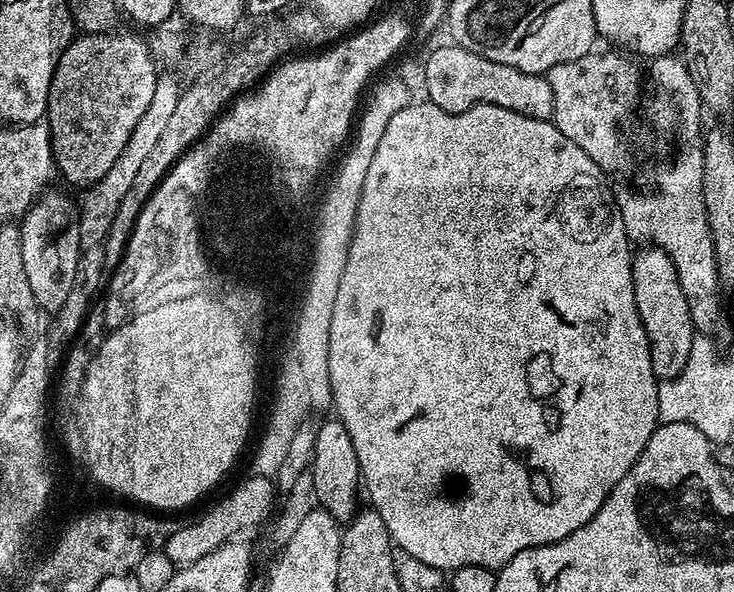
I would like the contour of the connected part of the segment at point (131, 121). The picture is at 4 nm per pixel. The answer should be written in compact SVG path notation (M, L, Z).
M120 31L77 35L66 46L62 58L58 58L58 66L50 82L46 123L52 136L52 153L57 173L61 177L64 175L72 184L92 185L110 170L154 95L158 64L151 47L138 37Z

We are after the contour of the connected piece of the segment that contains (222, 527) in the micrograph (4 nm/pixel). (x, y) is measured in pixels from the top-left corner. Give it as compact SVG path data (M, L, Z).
M249 474L229 496L224 496L213 508L208 508L193 524L181 523L164 541L163 555L170 558L178 566L198 562L198 558L206 558L214 550L229 543L243 528L252 528L260 524L268 515L271 517L272 503L276 500L276 488L264 474Z

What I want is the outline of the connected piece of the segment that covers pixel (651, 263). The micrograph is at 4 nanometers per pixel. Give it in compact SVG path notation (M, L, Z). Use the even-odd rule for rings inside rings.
M656 245L639 247L632 257L631 278L634 282L634 302L650 343L651 366L657 379L672 380L686 366L696 329L689 303L682 292L673 260Z

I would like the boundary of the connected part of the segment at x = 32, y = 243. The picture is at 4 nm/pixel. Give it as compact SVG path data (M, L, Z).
M52 191L41 192L18 224L26 278L30 281L30 290L34 290L37 309L44 311L45 308L48 314L55 314L70 295L82 251L77 201L72 201L64 192Z

